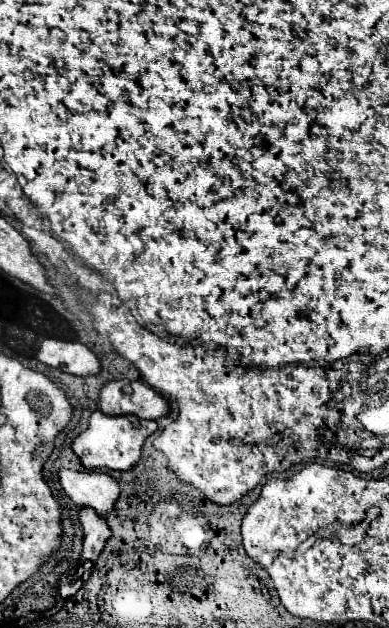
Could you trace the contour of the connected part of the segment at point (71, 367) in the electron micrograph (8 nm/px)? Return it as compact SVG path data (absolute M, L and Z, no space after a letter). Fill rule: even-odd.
M45 339L37 351L37 359L49 367L61 369L71 375L87 377L97 375L101 371L101 363L93 351L89 351L83 343Z

